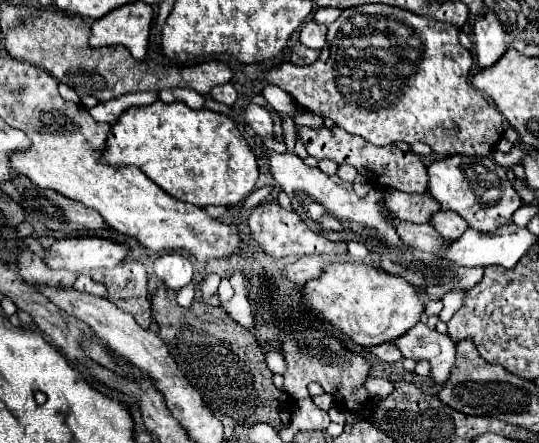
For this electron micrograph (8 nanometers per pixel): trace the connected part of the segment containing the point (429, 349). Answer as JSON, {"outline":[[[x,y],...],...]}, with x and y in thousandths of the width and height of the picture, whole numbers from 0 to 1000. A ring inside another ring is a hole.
{"outline":[[[776,727],[776,736],[768,736],[750,758],[731,767],[731,777],[738,786],[746,777],[750,808],[798,817],[801,867],[820,871],[835,853],[835,835],[842,822],[842,799],[846,799],[846,777],[839,763],[820,758],[809,745],[798,745],[787,727]]]}

